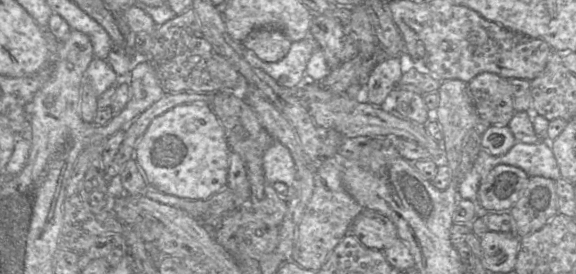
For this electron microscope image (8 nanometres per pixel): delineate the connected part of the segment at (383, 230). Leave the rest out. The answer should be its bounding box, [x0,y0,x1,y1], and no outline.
[350,210,397,251]

